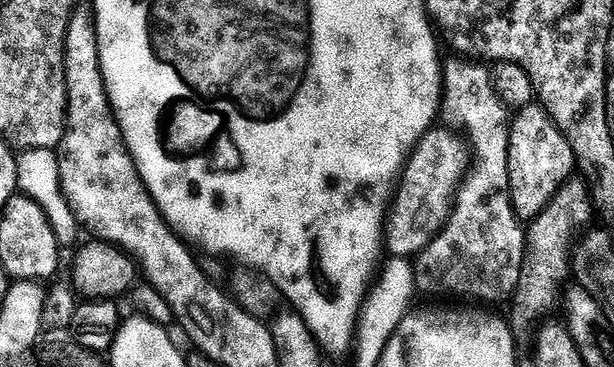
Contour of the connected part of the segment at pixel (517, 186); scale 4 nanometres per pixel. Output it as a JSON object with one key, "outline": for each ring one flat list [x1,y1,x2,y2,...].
{"outline":[[533,102,529,108,513,115,508,130,510,134,510,150,508,151,508,169,510,170,510,186,512,205,521,221,531,222,536,215,548,207,556,197,556,193,565,187,576,168,575,154,570,142,551,113,539,103]]}

